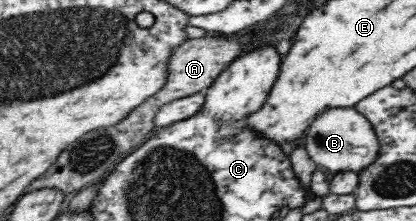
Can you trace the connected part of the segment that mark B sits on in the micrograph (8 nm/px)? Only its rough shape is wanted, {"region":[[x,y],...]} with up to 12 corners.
{"region":[[330,108],[304,148],[331,172],[359,171],[377,155],[367,117]]}

